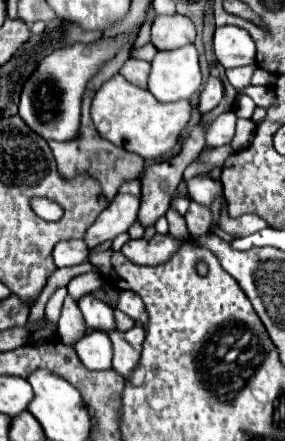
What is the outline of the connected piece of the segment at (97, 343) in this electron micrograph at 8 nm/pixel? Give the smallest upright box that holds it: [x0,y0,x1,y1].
[74,332,112,370]

